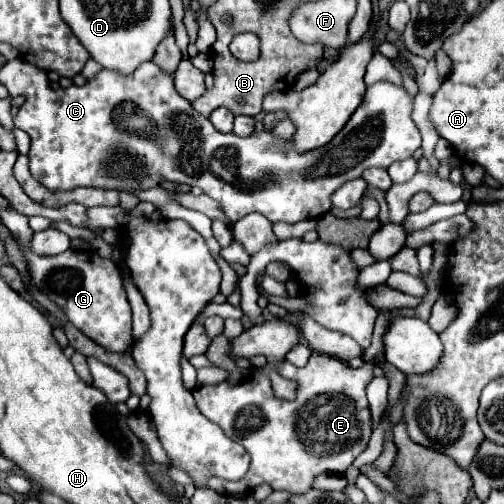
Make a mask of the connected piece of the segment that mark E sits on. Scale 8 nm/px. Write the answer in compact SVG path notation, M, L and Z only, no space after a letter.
M313 352L303 368L283 359L278 363L278 373L299 382L297 398L293 402L277 398L271 390L269 378L263 374L253 374L235 386L221 382L217 386L195 388L193 398L197 408L251 454L251 470L247 478L237 482L211 478L209 488L219 494L243 494L267 482L273 490L305 494L311 490L313 476L323 472L343 474L367 448L371 436L365 388L369 380L373 380L373 368L375 364L367 361L361 368L351 368L341 360L319 352Z

